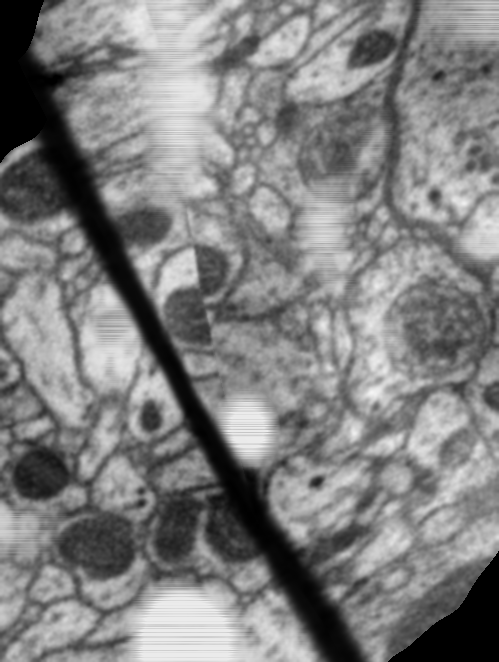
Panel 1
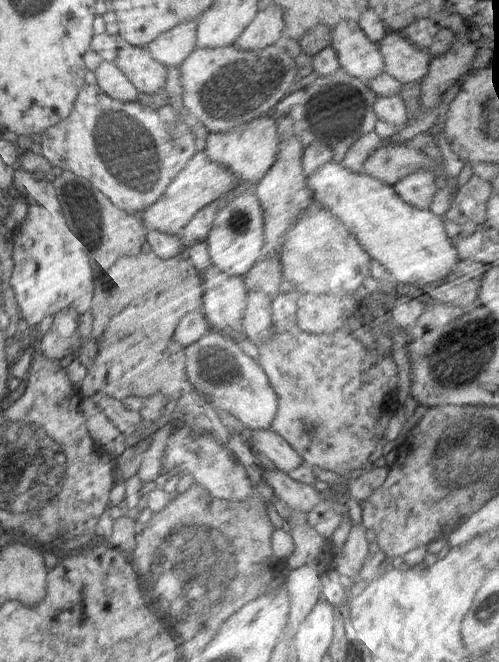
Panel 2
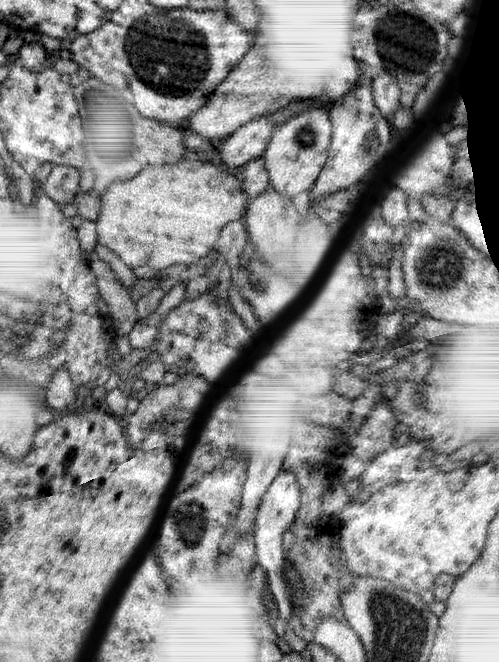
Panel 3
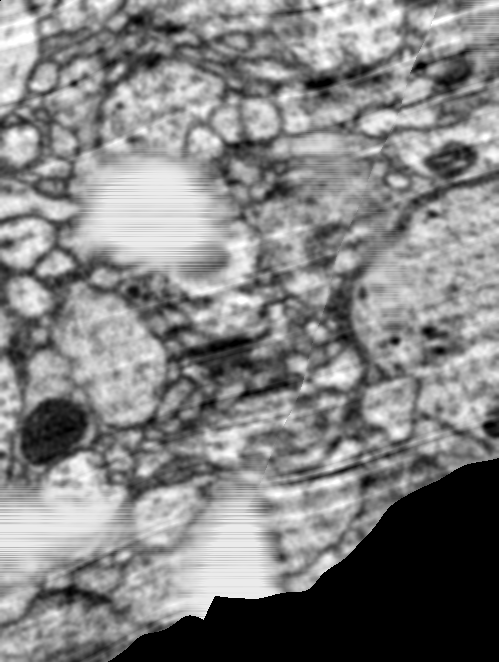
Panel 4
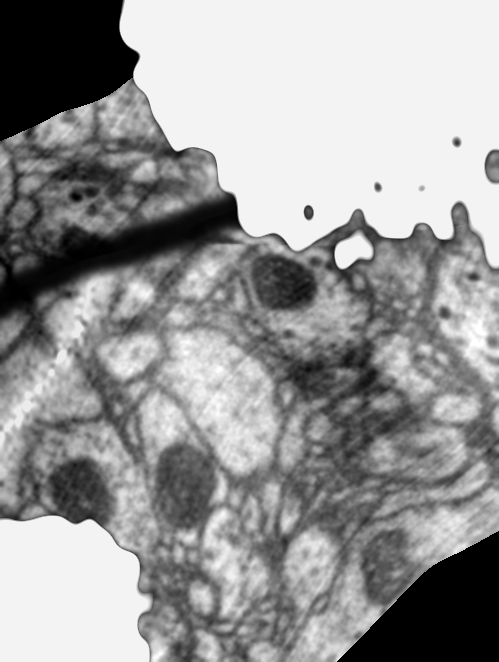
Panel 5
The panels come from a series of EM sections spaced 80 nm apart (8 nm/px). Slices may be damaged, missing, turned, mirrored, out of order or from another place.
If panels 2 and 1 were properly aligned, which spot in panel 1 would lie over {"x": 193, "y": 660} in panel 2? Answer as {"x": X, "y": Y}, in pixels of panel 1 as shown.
{"x": 384, "y": 69}

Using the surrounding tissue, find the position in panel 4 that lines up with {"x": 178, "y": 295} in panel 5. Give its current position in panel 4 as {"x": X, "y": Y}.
{"x": 100, "y": 267}

